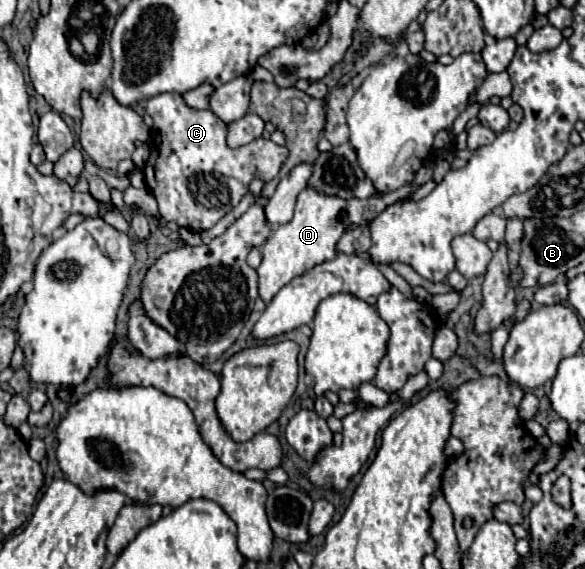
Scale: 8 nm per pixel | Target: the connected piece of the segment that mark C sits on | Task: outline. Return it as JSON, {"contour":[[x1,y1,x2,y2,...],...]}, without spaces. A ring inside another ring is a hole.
{"contour":[[174,92,150,98,146,102,146,112,154,120,154,146,150,160,144,166,146,184,158,200,160,216,168,222,178,222,180,226,194,232,204,232,212,228,248,192,244,184,250,184,256,174,264,182,272,180,288,158,286,146,278,146,272,140,264,138,256,138,236,150,228,148,226,124,210,110,192,110,184,104,182,96]]}

